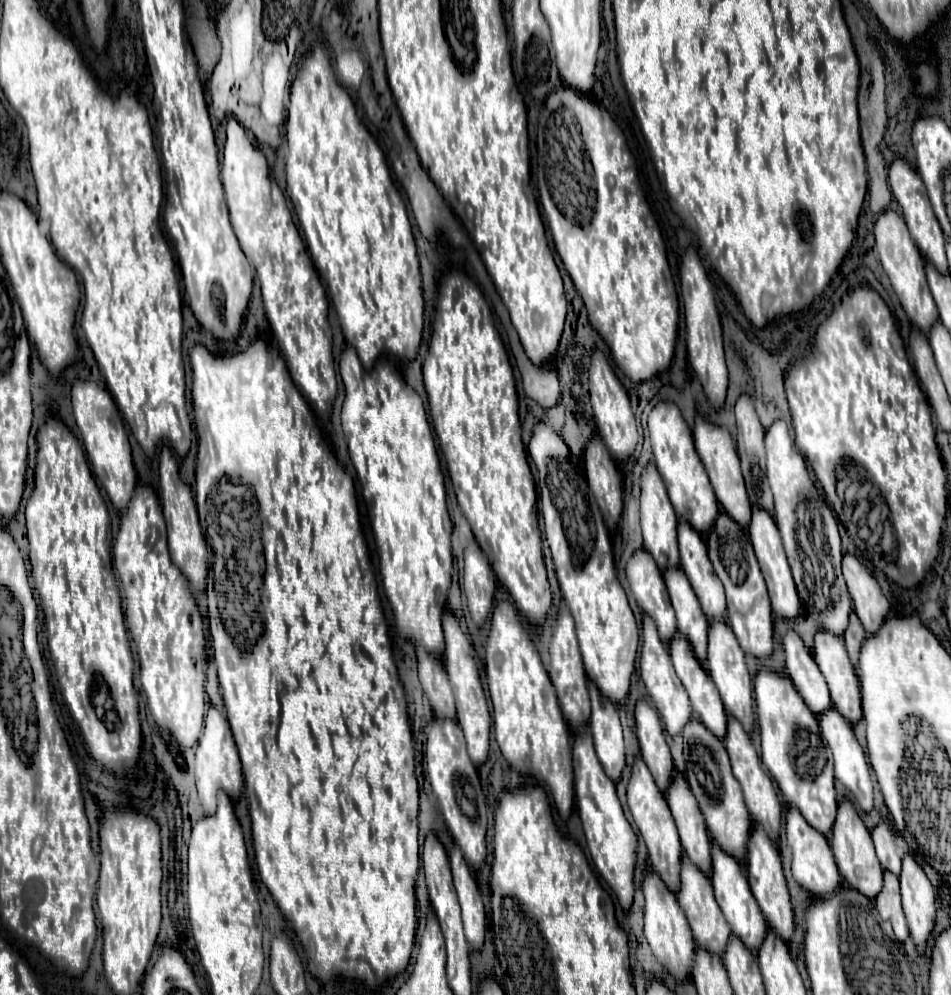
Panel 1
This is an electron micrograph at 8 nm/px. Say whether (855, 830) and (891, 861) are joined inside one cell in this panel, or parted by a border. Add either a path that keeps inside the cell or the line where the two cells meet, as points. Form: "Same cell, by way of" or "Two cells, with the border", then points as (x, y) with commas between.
Two cells, with the border (870, 827), (876, 855), (878, 855), (878, 859), (885, 870)

